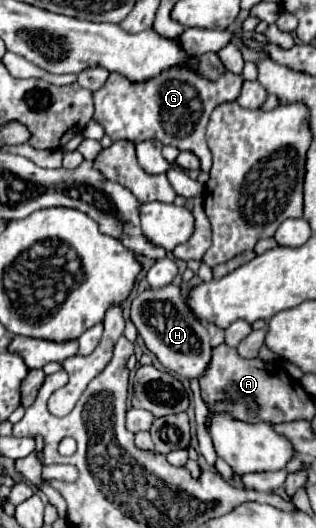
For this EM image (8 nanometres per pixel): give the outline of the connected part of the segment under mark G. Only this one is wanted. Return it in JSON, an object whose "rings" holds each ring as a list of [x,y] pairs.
{"rings":[[[180,65],[166,69],[160,77],[152,77],[152,81],[128,81],[120,73],[110,73],[104,87],[94,91],[94,121],[104,127],[112,141],[160,141],[162,145],[174,145],[180,151],[194,153],[202,163],[202,171],[210,171],[212,155],[204,137],[208,117],[216,105],[238,97],[242,81],[242,75],[230,71],[216,81],[208,81],[208,77],[200,77],[200,73]]]}

